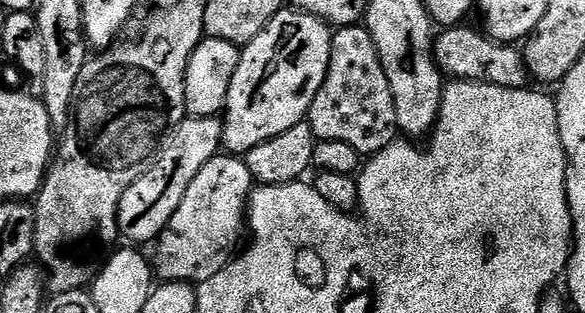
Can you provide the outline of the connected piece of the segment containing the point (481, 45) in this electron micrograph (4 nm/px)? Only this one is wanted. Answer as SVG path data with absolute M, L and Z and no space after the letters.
M460 23L444 28L436 36L435 62L439 64L440 73L457 81L484 81L487 85L506 89L528 88L532 76L527 70L522 52L514 44L494 41L485 32L466 29L465 26Z

